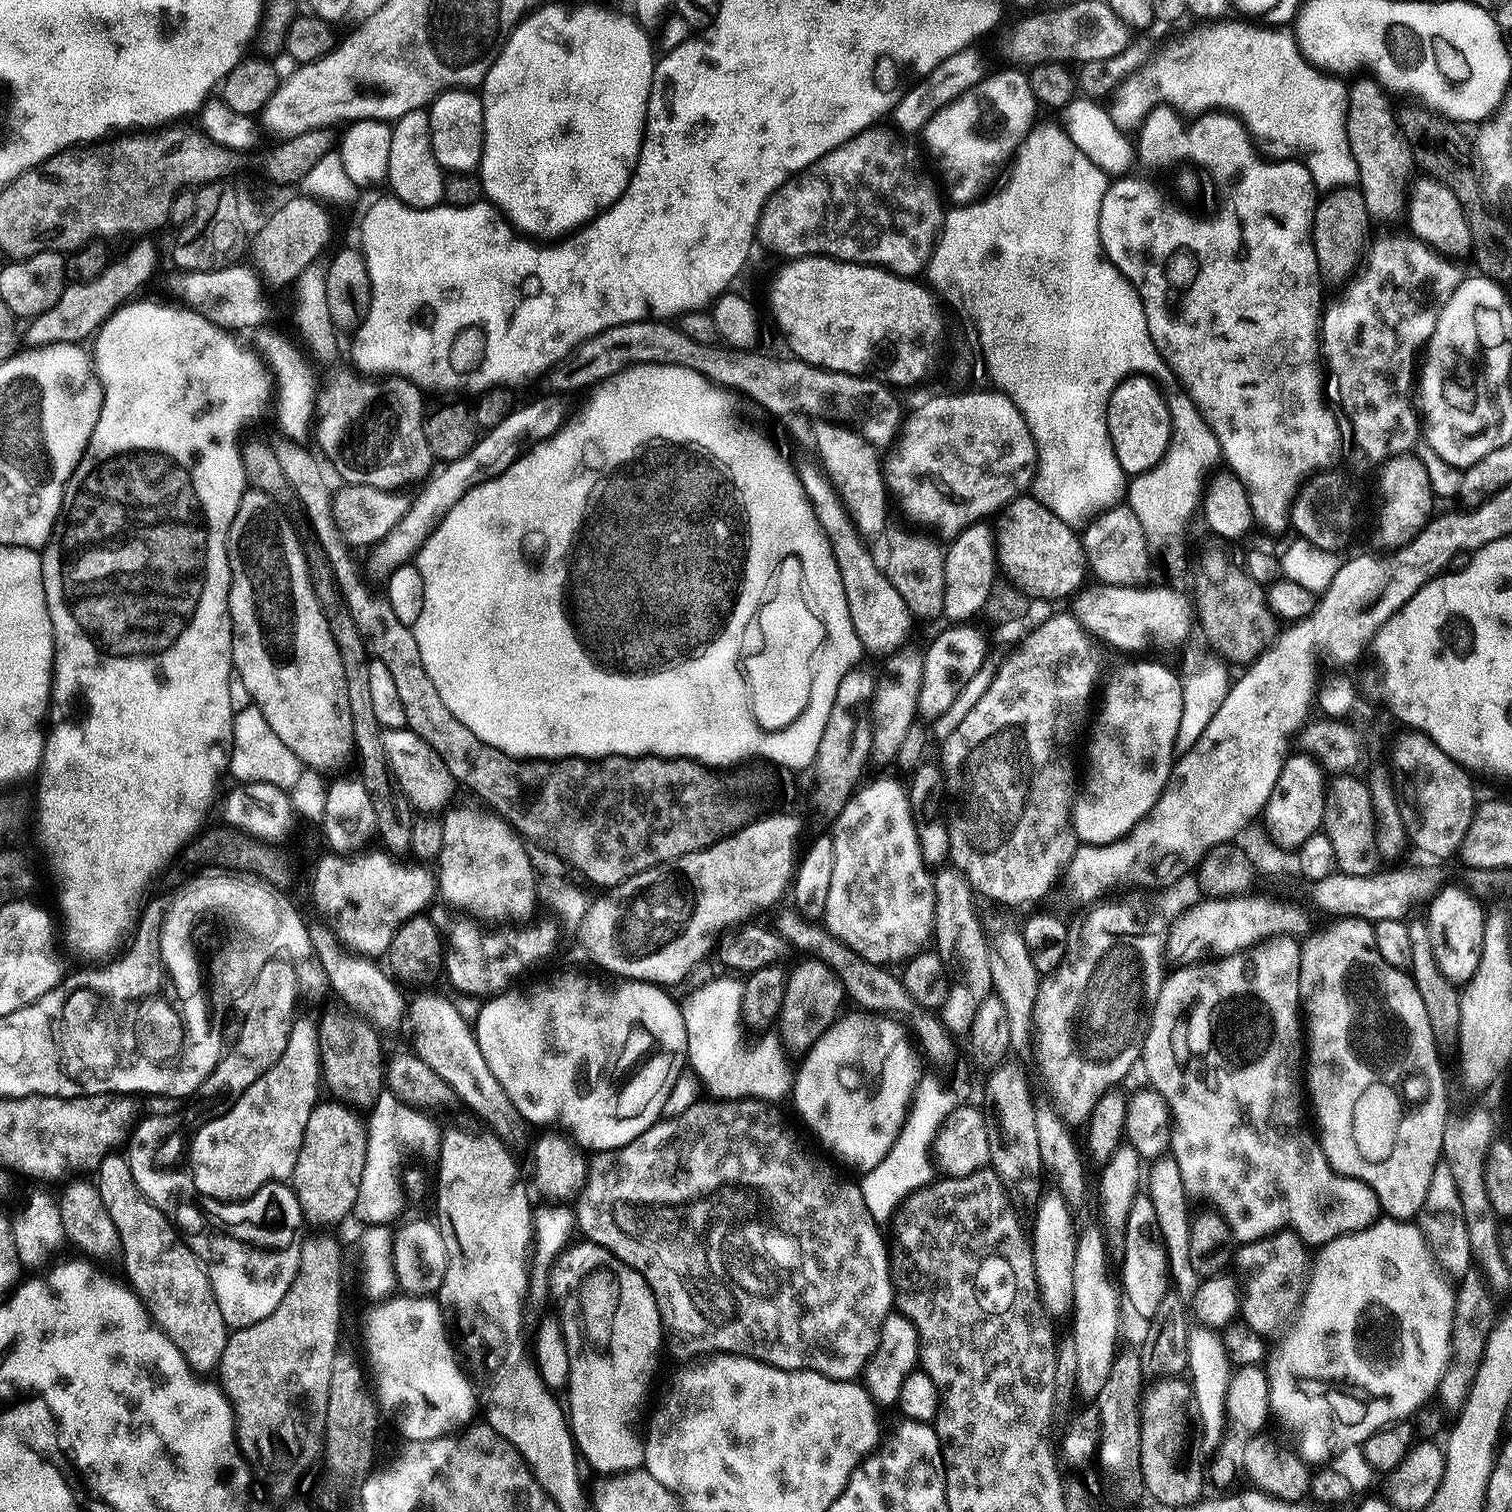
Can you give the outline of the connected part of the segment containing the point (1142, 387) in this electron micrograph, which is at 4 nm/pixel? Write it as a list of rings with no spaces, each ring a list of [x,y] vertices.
[[[1127,376],[1114,390],[1114,394],[1110,394],[1106,422],[1118,466],[1129,477],[1150,471],[1167,454],[1171,442],[1171,414],[1160,392],[1160,385],[1152,377]]]

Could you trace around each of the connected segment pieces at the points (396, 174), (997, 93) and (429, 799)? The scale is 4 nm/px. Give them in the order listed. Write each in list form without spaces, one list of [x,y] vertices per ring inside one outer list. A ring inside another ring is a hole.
[[[427,109],[410,110],[409,113],[393,121],[391,129],[389,166],[386,177],[387,184],[389,183],[391,186],[389,188],[391,193],[397,200],[412,208],[415,208],[417,204],[425,204],[427,208],[437,207],[444,199],[444,181],[446,178],[439,162],[434,158]]]
[[[1009,68],[994,74],[989,73],[974,87],[952,100],[941,108],[925,122],[922,129],[924,144],[928,147],[930,155],[936,159],[936,168],[944,175],[948,183],[946,196],[953,205],[969,204],[978,200],[999,174],[1000,170],[1009,165],[1015,157],[1019,147],[1024,143],[1025,137],[1035,127],[1036,96],[1027,78],[1018,68]]]
[[[389,728],[382,735],[382,746],[403,799],[417,813],[420,811],[420,814],[440,814],[453,803],[452,795],[458,791],[456,780],[450,770],[446,770],[446,762],[438,758],[436,751],[421,736],[408,728]]]

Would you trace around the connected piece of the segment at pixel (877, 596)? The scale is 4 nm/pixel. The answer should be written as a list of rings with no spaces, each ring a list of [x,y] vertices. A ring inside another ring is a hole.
[[[813,466],[802,472],[804,490],[808,500],[816,511],[820,525],[832,543],[832,553],[838,562],[842,574],[842,586],[846,590],[846,602],[850,606],[850,622],[854,622],[854,630],[860,639],[860,647],[865,653],[873,652],[879,658],[887,658],[893,652],[901,651],[912,632],[914,617],[906,606],[902,594],[894,590],[888,581],[888,575],[883,567],[872,557],[867,548],[865,537],[854,526],[852,519],[846,514],[838,494],[832,488],[832,483],[819,467]]]

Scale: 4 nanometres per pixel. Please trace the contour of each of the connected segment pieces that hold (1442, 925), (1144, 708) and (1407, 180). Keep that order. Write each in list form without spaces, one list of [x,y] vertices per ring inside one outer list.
[[[1441,887],[1427,905],[1426,927],[1430,946],[1434,950],[1434,962],[1438,962],[1438,970],[1442,970],[1442,974],[1446,974],[1446,978],[1453,984],[1463,986],[1470,978],[1474,978],[1474,970],[1478,970],[1478,958],[1482,958],[1486,908],[1475,900],[1477,897],[1471,891],[1468,893],[1464,888],[1448,887]]]
[[[1144,658],[1133,659],[1136,660],[1133,664],[1124,664],[1121,668],[1114,669],[1109,674],[1108,681],[1106,681],[1106,676],[1102,684],[1102,692],[1104,688],[1104,701],[1100,704],[1100,713],[1097,714],[1096,721],[1094,721],[1094,716],[1090,724],[1092,737],[1088,740],[1088,769],[1085,772],[1083,769],[1082,787],[1077,791],[1072,801],[1072,828],[1076,831],[1077,841],[1085,844],[1109,844],[1127,836],[1130,830],[1134,830],[1137,822],[1142,818],[1146,818],[1146,814],[1150,814],[1154,802],[1158,802],[1158,798],[1162,794],[1164,787],[1168,784],[1168,779],[1172,773],[1174,757],[1177,755],[1176,739],[1178,738],[1178,722],[1182,722],[1182,680],[1179,675],[1176,677],[1166,665],[1147,664],[1146,661],[1140,659]]]
[[[1364,78],[1348,88],[1346,134],[1354,162],[1358,166],[1358,189],[1366,200],[1366,210],[1373,221],[1396,220],[1405,215],[1406,201],[1413,183],[1414,161],[1405,129],[1392,113],[1389,93],[1375,79]]]

